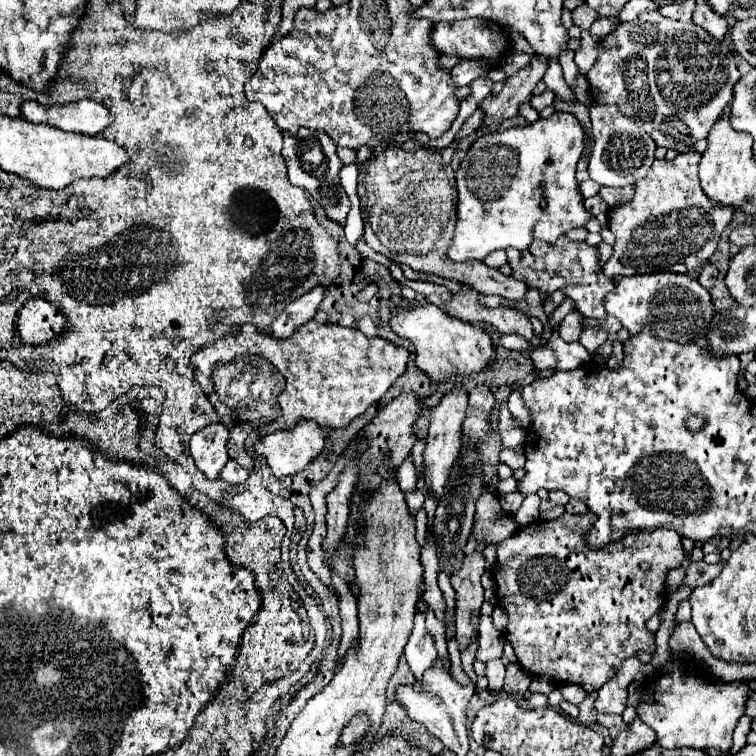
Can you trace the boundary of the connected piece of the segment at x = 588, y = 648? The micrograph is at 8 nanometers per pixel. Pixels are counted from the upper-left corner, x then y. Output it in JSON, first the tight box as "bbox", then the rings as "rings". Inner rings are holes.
{"bbox":[493,513,685,689],"rings":[[[583,513],[583,515],[563,515],[555,521],[535,521],[527,527],[521,527],[515,535],[511,535],[509,539],[503,539],[497,545],[497,567],[493,571],[493,577],[497,581],[497,597],[499,597],[499,605],[507,611],[509,615],[509,625],[507,625],[507,641],[513,645],[515,655],[519,665],[531,673],[531,675],[549,675],[553,677],[557,683],[575,683],[575,685],[587,685],[591,689],[599,689],[601,685],[605,685],[611,677],[615,677],[615,673],[621,669],[621,663],[633,655],[637,655],[637,651],[647,651],[653,653],[655,651],[655,635],[651,635],[645,629],[645,621],[659,613],[663,603],[665,603],[665,577],[671,569],[679,567],[685,551],[681,545],[681,537],[677,535],[677,531],[667,531],[667,529],[655,529],[655,531],[639,531],[635,535],[625,535],[619,541],[607,545],[604,549],[592,550],[587,549],[585,545],[585,533],[589,533],[589,529],[595,523],[595,515]]]}

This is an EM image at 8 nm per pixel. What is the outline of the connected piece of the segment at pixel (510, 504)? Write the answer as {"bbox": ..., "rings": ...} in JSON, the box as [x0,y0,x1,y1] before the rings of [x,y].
{"bbox":[501,491,523,513],"rings":[[[515,491],[515,493],[507,493],[507,495],[501,495],[501,499],[503,499],[503,507],[507,507],[507,511],[515,513],[515,511],[519,509],[521,501],[523,501],[523,495],[519,495],[519,493]]]}

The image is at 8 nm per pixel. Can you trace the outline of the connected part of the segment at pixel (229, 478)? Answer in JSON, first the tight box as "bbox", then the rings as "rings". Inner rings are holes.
{"bbox":[221,459,249,485],"rings":[[[229,459],[229,461],[227,461],[227,465],[225,465],[225,467],[223,467],[223,471],[221,471],[221,479],[223,479],[223,481],[227,481],[227,483],[231,483],[231,485],[245,483],[245,481],[247,481],[247,477],[249,477],[247,469],[243,469],[241,465],[237,465],[233,459]]]}

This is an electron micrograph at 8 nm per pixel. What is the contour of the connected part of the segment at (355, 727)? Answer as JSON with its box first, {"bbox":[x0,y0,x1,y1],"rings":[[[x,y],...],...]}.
{"bbox":[343,715,367,745],"rings":[[[357,715],[357,717],[347,725],[347,729],[343,731],[343,745],[355,743],[355,739],[363,737],[365,731],[367,731],[367,717],[365,717],[365,715]]]}

